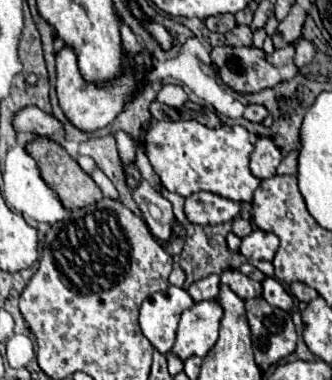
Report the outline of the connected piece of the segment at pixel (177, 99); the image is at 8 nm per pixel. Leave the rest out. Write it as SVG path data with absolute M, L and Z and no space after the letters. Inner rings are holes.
M163 86L159 92L157 92L157 102L161 104L167 104L167 106L173 106L173 108L181 108L185 102L187 102L187 94L181 86Z

